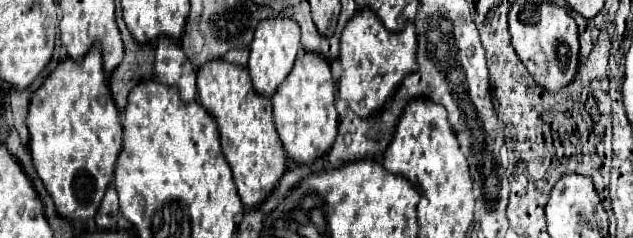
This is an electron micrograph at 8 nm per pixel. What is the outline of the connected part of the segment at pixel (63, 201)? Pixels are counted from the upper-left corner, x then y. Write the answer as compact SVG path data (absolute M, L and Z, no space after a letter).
M98 46L82 62L66 58L58 64L34 92L26 122L34 168L54 200L58 216L78 222L94 218L122 152L122 124L108 90Z

